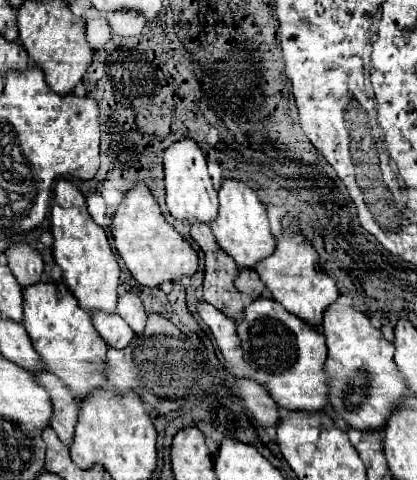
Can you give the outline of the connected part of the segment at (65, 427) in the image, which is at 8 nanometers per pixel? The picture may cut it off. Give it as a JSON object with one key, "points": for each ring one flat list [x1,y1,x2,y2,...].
{"points":[[37,372,35,380,49,392,51,402,53,402,53,422,51,428,55,430,57,438,65,444,71,446,75,438,75,424,79,418,79,402,75,396,71,396,71,390,61,384,61,380,51,374,51,372]]}

